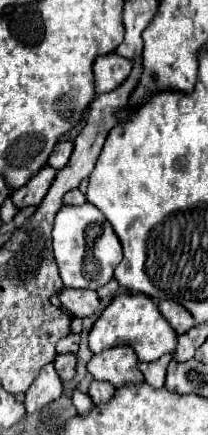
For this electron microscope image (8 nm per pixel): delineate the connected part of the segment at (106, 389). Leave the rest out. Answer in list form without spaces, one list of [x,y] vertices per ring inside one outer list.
[[[93,380],[91,386],[89,386],[89,396],[91,396],[91,400],[93,400],[95,404],[107,402],[113,394],[115,394],[113,384],[105,384],[105,382],[97,382],[97,380]]]

